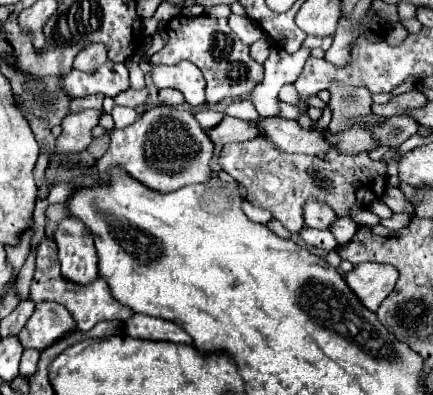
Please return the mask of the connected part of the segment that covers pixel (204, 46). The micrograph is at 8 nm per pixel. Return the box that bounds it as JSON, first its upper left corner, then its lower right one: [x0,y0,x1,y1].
[150,16,264,104]

